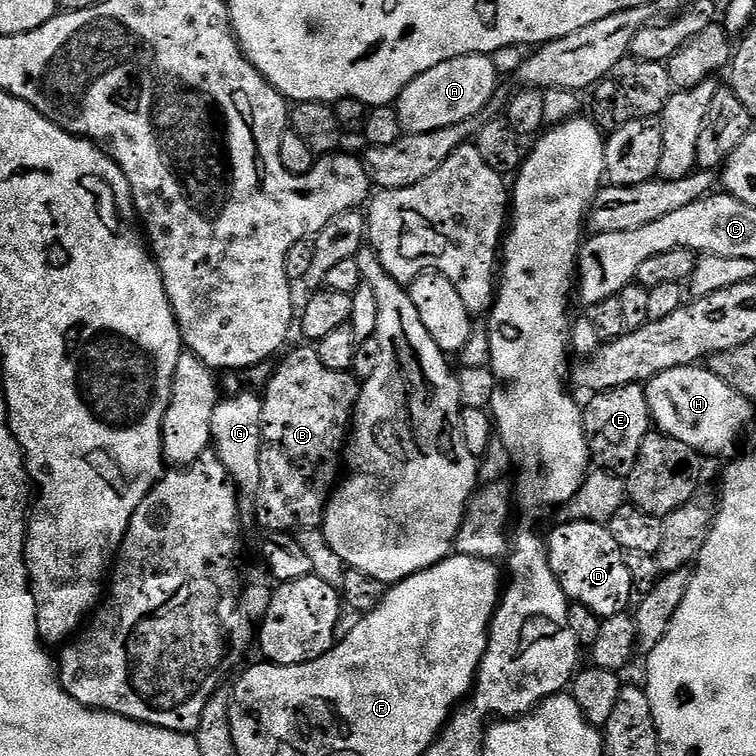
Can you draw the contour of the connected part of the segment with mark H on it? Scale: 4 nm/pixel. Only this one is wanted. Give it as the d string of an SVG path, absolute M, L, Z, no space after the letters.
M691 364L666 370L647 381L646 391L653 425L664 435L686 442L686 446L705 458L734 451L744 427L752 420L753 401L726 386L706 366Z

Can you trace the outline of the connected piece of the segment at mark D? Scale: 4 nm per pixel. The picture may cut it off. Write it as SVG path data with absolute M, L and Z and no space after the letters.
M568 520L563 523L557 526L546 543L548 561L569 601L594 610L594 614L601 618L628 612L634 600L634 589L628 557L618 546L614 534L610 534L603 523L594 520Z

